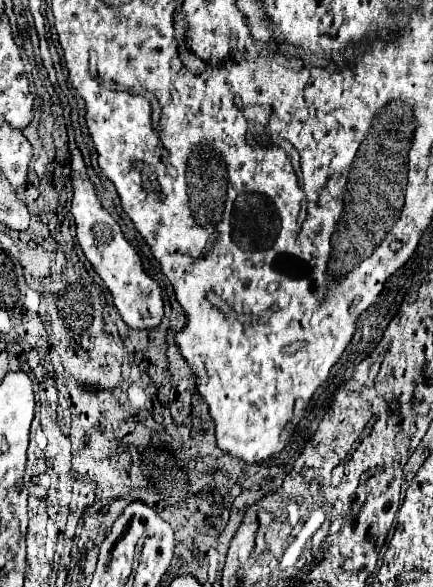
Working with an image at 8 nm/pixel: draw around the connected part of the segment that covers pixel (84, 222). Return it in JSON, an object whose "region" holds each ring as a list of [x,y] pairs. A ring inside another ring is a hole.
{"region":[[[70,143],[70,167],[72,167],[72,183],[74,183],[74,199],[72,199],[72,213],[76,219],[76,235],[78,243],[86,255],[86,259],[92,263],[96,273],[102,277],[106,287],[110,289],[114,297],[114,305],[118,307],[120,317],[126,325],[132,329],[156,329],[164,315],[164,301],[162,301],[162,289],[158,283],[144,271],[142,259],[138,251],[126,241],[122,229],[114,221],[114,217],[102,207],[98,191],[94,183],[88,179],[86,165],[82,159],[80,149],[76,143]]]}

